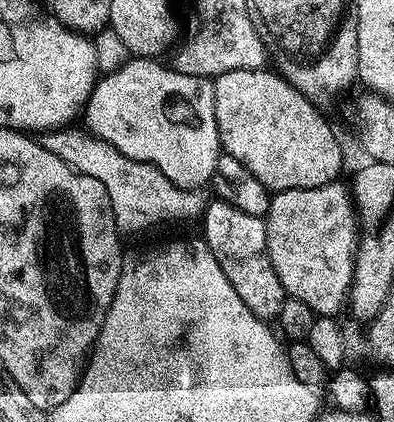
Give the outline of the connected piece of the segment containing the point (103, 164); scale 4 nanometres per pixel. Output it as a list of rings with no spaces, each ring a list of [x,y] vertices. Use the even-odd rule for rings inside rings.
[[[62,127],[56,131],[45,131],[40,134],[41,146],[63,159],[72,169],[78,169],[83,175],[91,175],[107,187],[107,195],[111,199],[111,207],[115,215],[115,223],[122,234],[137,233],[148,225],[157,225],[160,221],[189,221],[192,217],[200,218],[207,204],[206,198],[200,197],[197,189],[180,189],[167,175],[163,175],[154,165],[148,165],[145,161],[132,161],[123,155],[115,147],[111,147],[100,137],[94,137],[92,133],[84,128]]]

